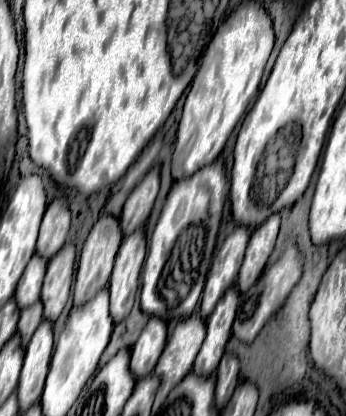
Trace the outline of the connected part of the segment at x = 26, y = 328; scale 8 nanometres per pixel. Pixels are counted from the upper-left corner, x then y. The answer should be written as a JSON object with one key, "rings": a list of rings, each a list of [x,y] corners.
{"rings":[[[38,302],[38,304],[22,310],[20,322],[18,322],[18,332],[16,334],[20,336],[20,344],[22,344],[24,350],[28,348],[30,338],[36,332],[36,328],[38,328],[40,322],[42,322],[42,302]]]}

